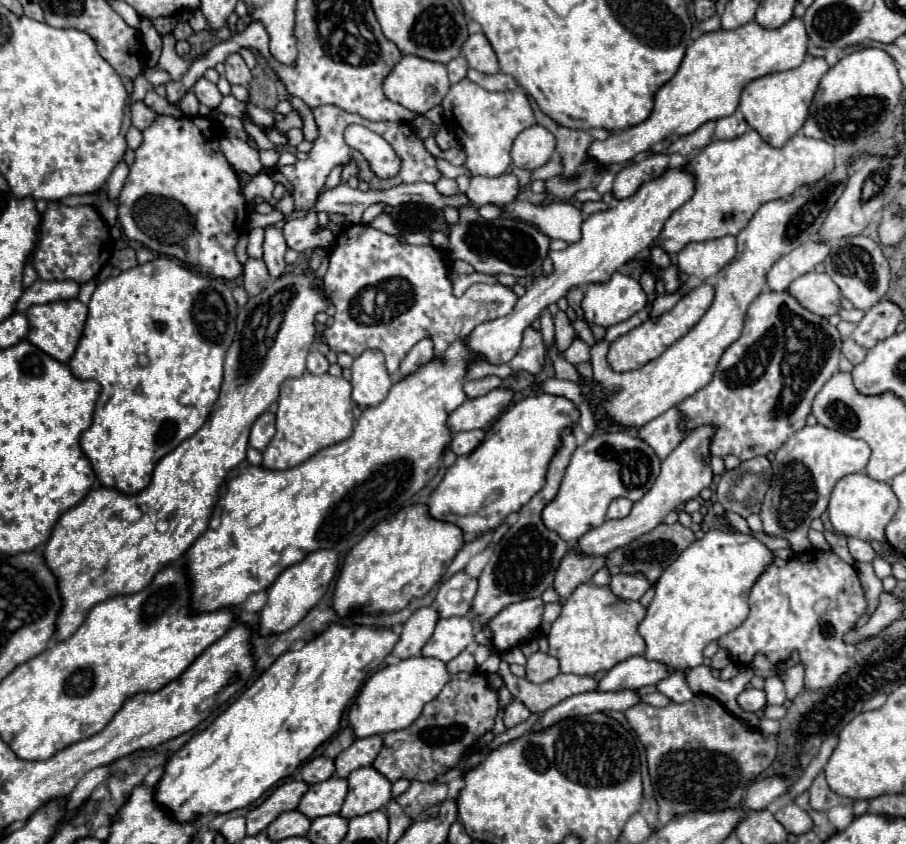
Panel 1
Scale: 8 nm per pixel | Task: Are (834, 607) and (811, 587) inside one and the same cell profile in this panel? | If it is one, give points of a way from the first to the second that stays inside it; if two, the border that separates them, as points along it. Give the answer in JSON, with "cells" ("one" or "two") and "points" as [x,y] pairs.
{"cells":"one","points":[[826,587]]}

